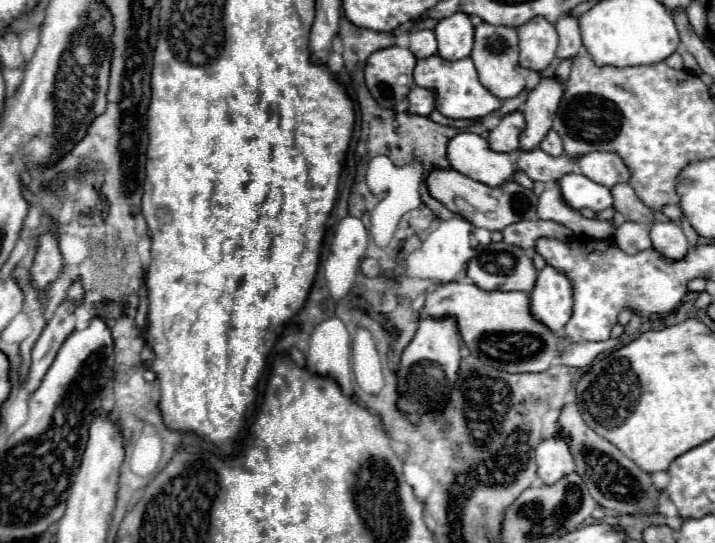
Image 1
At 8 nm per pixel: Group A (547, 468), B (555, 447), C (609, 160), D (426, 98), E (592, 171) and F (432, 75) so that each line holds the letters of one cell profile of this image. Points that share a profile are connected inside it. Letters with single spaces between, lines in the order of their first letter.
A B
C E
D
F

